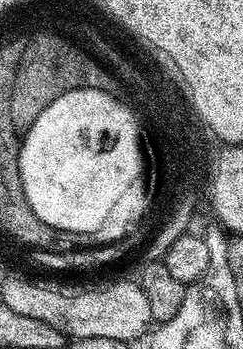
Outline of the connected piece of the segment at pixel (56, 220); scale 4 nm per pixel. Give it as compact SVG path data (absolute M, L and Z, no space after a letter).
M103 90L67 91L45 108L43 115L24 132L21 153L17 157L23 191L31 211L35 211L43 223L68 233L72 229L93 229L93 225L101 225L101 217L109 213L109 205L121 197L121 189L133 181L142 155L143 139L136 115L118 97Z

